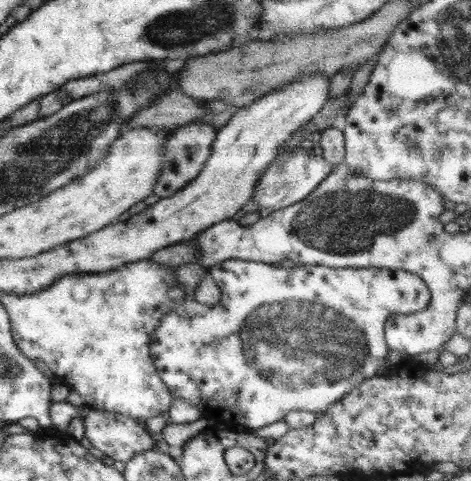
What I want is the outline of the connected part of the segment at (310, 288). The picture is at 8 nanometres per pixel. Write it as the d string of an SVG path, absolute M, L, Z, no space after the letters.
M231 259L208 269L208 273L215 281L216 287L221 291L221 300L217 306L205 306L196 302L192 295L186 296L177 306L173 306L160 320L155 328L150 342L150 356L152 364L158 372L159 378L169 389L173 399L192 404L211 419L226 424L232 429L253 431L284 420L289 412L305 410L313 413L324 411L332 404L338 403L348 395L361 382L372 376L377 376L378 368L386 362L389 346L385 344L385 323L391 314L412 314L421 312L428 301L430 294L426 284L417 275L404 270L390 271L389 269L356 269L356 268L330 268L324 265L304 264L294 268L283 268L279 264L264 264L257 261Z

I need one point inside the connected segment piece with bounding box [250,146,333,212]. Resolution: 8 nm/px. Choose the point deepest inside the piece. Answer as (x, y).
(280, 185)

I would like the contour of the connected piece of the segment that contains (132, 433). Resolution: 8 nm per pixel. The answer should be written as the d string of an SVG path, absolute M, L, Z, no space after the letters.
M93 409L82 418L85 433L94 448L101 450L115 461L128 462L138 453L156 449L152 435L145 424L116 412Z

